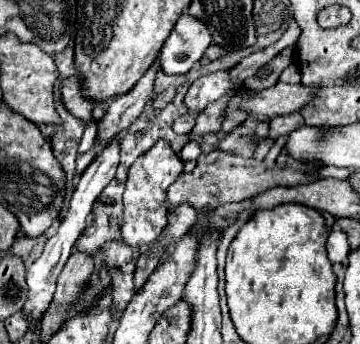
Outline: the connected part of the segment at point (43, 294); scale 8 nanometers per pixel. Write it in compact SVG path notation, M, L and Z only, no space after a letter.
M114 139L110 145L106 145L106 149L102 149L102 153L96 155L96 159L92 161L92 165L82 173L74 193L72 193L72 199L70 199L70 207L68 207L68 213L66 217L62 219L62 223L58 225L56 233L46 241L46 247L44 247L44 253L28 267L26 271L26 281L28 281L28 301L26 301L26 307L22 311L28 313L28 323L34 325L42 313L46 313L46 309L50 307L52 303L52 297L54 297L54 291L56 291L56 279L66 263L66 259L70 257L72 253L72 247L76 243L76 239L80 237L80 233L86 229L86 221L88 221L88 215L92 211L92 205L96 203L96 199L100 197L100 193L104 191L104 187L114 179L114 173L116 173L116 167L118 167L118 161L120 161L120 147L118 147L118 139Z

